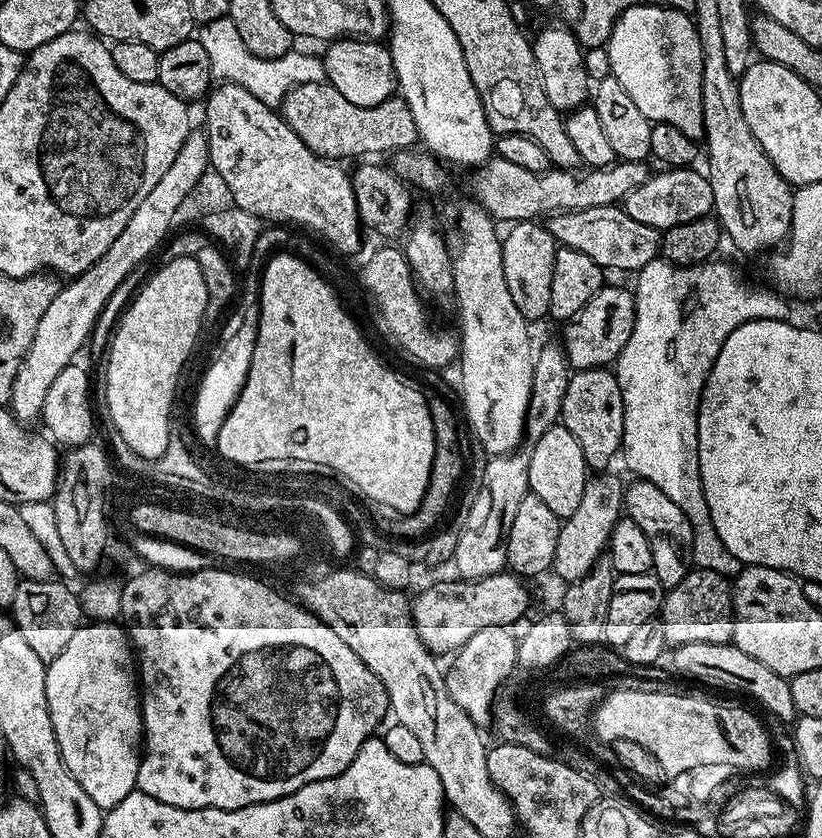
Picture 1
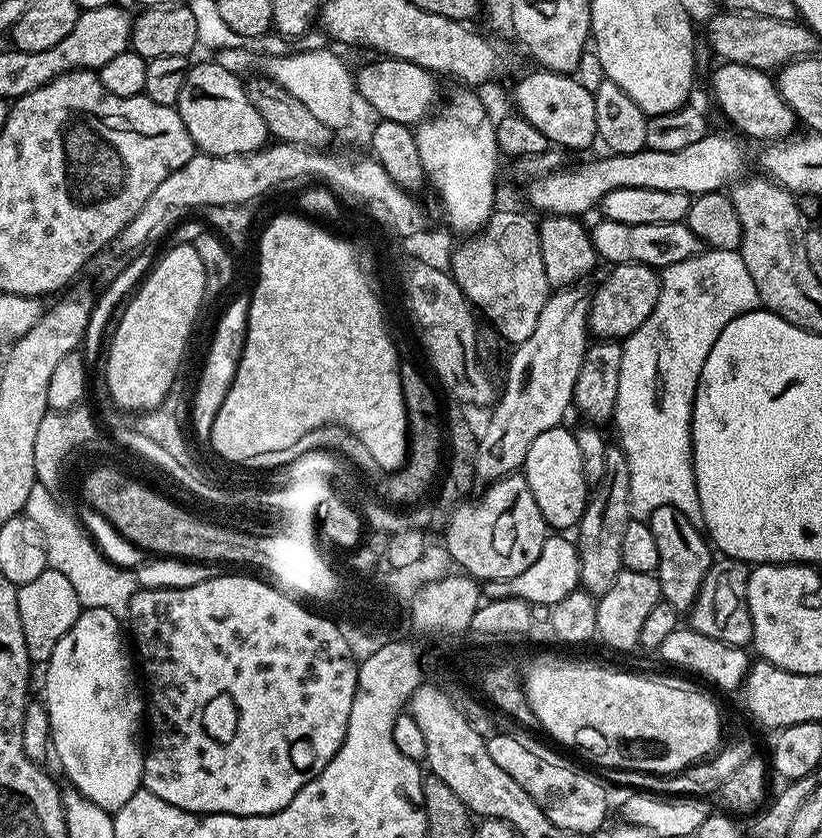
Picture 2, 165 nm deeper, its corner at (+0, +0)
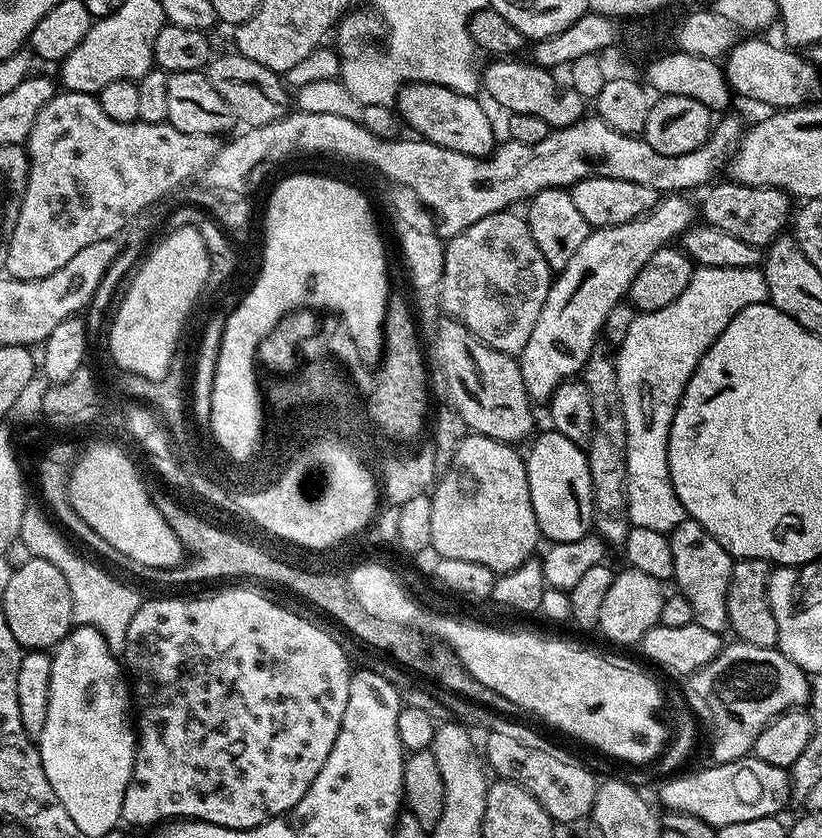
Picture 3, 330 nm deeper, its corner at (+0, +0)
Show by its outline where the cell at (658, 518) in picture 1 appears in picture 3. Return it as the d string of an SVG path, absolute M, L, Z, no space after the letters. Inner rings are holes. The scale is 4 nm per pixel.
M685 519L668 536L670 554L674 554L674 574L679 595L690 602L695 624L721 634L729 631L726 598L732 577L734 558L696 520Z

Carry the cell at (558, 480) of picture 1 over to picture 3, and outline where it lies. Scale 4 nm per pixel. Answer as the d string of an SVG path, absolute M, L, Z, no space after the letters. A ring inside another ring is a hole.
M555 430L547 431L540 437L537 435L531 441L532 449L526 452L530 502L534 506L534 518L538 522L541 537L545 541L548 540L552 544L574 542L578 538L589 535L592 528L592 483L590 482L588 454L581 445L570 442L570 438L558 434Z

